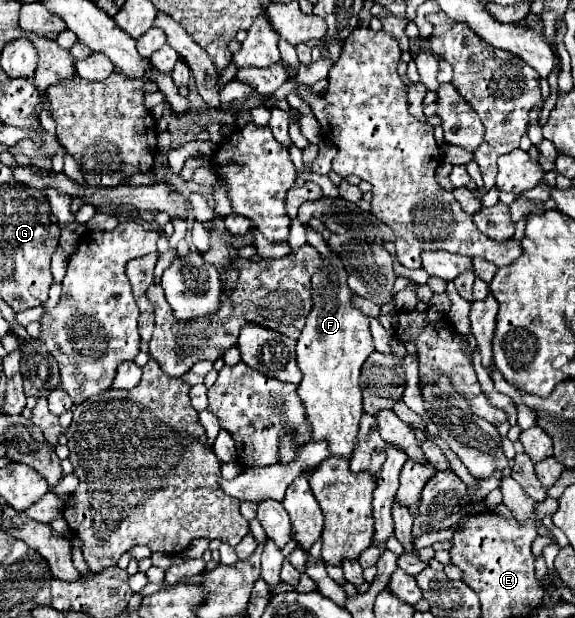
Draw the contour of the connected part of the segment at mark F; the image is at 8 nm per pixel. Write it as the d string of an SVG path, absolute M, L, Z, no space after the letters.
M339 258L325 262L313 276L313 312L297 340L297 364L303 380L297 394L305 406L311 426L311 440L325 440L331 456L351 458L357 438L359 420L363 414L359 370L367 356L375 350L369 334L369 318L351 304L347 272Z

